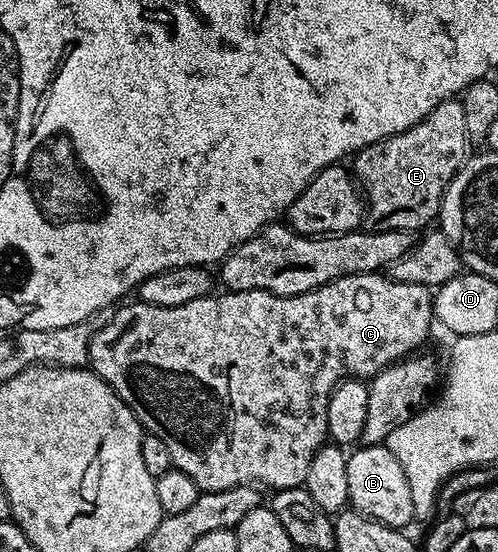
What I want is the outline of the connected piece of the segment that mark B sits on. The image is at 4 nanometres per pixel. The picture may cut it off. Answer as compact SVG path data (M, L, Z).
M385 445L359 446L346 456L348 461L348 497L349 506L361 515L380 521L389 527L409 528L414 519L412 493L408 489L408 477L400 469L400 461Z

